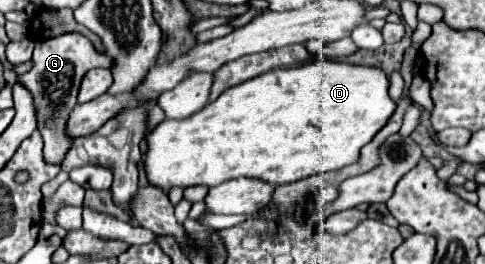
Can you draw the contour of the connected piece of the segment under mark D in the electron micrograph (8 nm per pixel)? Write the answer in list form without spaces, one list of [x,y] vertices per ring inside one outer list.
[[[316,60],[312,64],[304,64],[298,68],[278,68],[278,70],[270,70],[262,76],[256,76],[254,80],[246,80],[246,84],[240,84],[238,88],[228,88],[226,92],[222,92],[222,96],[218,96],[216,102],[208,102],[202,110],[198,110],[196,114],[184,118],[184,120],[162,120],[156,128],[152,128],[146,136],[146,152],[144,152],[144,172],[148,182],[154,188],[160,188],[162,192],[170,192],[174,186],[178,188],[188,188],[188,186],[218,186],[226,180],[232,178],[258,178],[258,180],[266,180],[268,184],[280,186],[280,184],[290,184],[314,174],[324,174],[330,170],[340,170],[342,166],[352,164],[354,160],[358,160],[360,148],[364,144],[368,144],[374,138],[374,132],[378,132],[382,128],[382,124],[388,122],[390,114],[394,112],[396,102],[390,98],[388,94],[388,78],[380,68],[368,68],[368,66],[352,66],[352,64],[342,64],[342,62],[332,62],[332,60]]]

